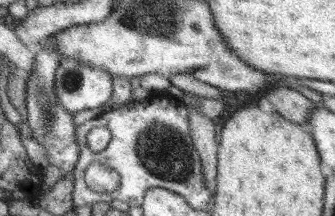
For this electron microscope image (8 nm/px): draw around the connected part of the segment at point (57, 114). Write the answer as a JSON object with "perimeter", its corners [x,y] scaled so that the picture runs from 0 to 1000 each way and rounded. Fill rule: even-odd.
{"perimeter":[[[122,227],[104,255],[104,301],[93,343],[75,352],[81,375],[81,583],[93,597],[90,644],[110,648],[128,676],[146,736],[146,764],[182,782],[185,815],[218,801],[236,745],[236,676],[227,657],[227,579],[212,532],[170,458],[164,431],[164,333],[185,282],[185,259],[164,227]]]}

